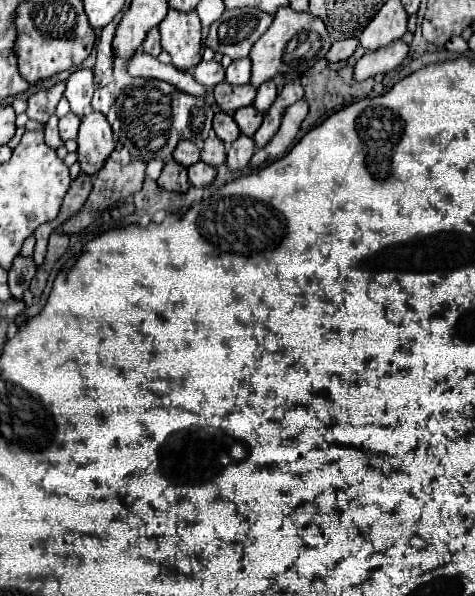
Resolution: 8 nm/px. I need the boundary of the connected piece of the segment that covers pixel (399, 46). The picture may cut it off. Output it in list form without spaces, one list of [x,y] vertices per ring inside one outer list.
[[[395,40],[393,44],[389,44],[389,48],[379,48],[377,52],[365,52],[353,68],[353,78],[357,82],[363,82],[367,78],[373,78],[375,74],[387,74],[405,60],[407,52],[409,46],[403,40]]]

